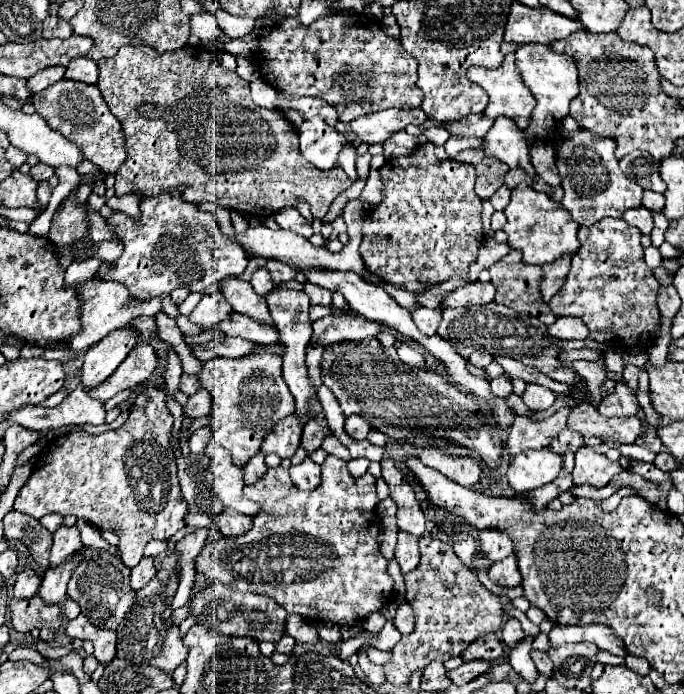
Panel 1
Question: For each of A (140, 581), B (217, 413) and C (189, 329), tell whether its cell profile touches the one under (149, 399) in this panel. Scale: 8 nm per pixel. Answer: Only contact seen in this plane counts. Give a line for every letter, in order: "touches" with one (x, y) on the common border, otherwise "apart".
A: touches (138, 563)
B: apart
C: apart

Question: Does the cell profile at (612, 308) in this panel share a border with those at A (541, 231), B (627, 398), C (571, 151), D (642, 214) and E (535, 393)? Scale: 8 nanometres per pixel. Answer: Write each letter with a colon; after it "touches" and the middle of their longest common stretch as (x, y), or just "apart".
A: touches (578, 239)
B: apart
C: touches (602, 219)
D: touches (634, 226)
E: apart

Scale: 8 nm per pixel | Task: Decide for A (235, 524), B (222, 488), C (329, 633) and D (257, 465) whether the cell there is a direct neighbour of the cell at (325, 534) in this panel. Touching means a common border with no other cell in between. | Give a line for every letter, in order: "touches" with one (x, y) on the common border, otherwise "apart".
A: touches (240, 535)
B: touches (253, 501)
C: touches (331, 623)
D: touches (259, 479)

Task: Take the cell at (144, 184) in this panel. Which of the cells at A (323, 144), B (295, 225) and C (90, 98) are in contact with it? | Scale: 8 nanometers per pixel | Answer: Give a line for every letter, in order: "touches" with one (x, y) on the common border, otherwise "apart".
A: touches (307, 159)
B: touches (284, 207)
C: touches (119, 125)

